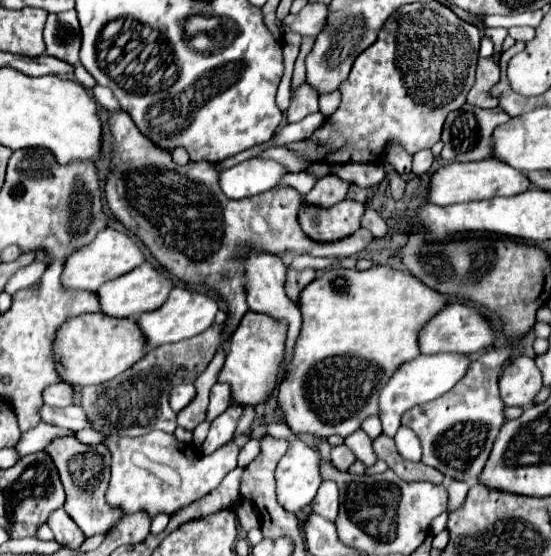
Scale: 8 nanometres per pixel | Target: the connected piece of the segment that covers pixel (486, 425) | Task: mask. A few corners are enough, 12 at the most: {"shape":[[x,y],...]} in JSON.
{"shape":[[512,345],[404,413],[422,463],[474,483],[504,423]]}

